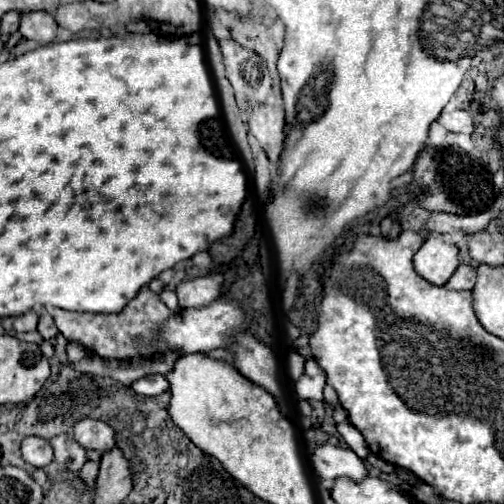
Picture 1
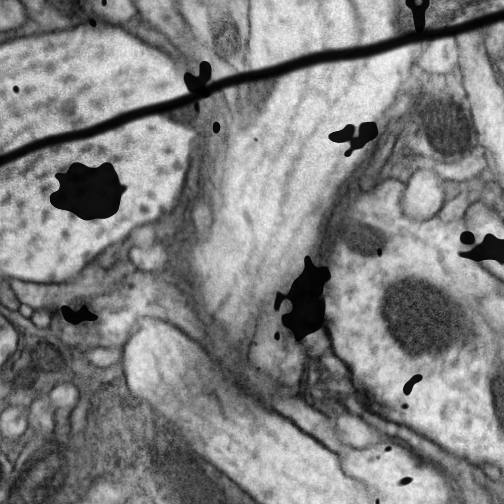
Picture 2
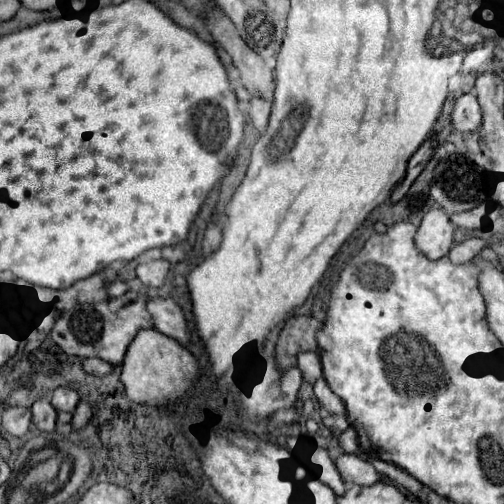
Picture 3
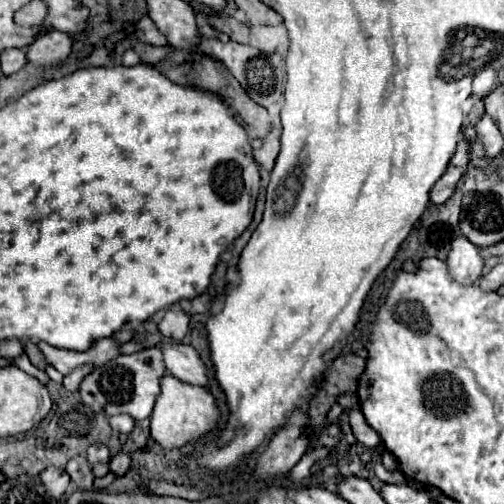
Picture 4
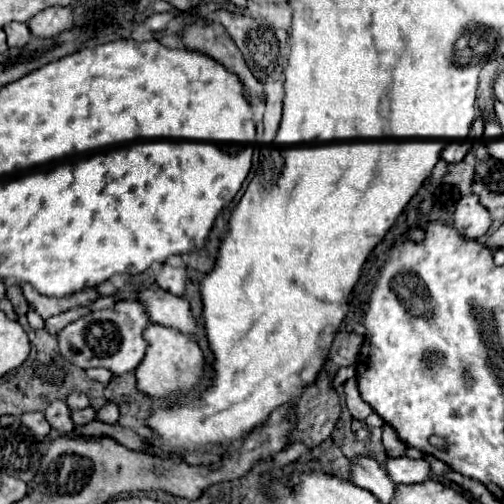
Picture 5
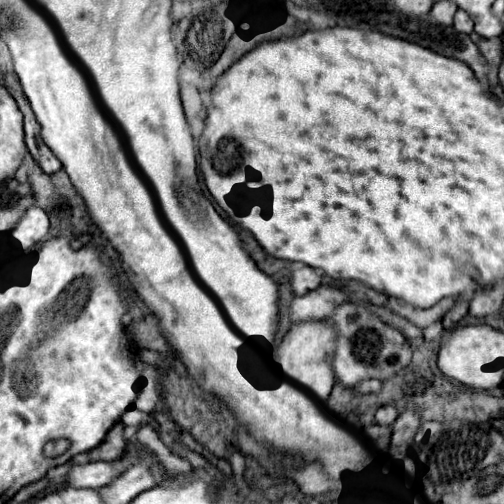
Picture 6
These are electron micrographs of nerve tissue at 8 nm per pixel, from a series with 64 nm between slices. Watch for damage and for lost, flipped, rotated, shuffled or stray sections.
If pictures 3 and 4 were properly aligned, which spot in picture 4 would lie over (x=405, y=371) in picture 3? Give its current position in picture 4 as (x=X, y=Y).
(x=438, y=401)

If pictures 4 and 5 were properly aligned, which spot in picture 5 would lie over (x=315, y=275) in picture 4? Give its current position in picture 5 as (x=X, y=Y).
(x=306, y=241)

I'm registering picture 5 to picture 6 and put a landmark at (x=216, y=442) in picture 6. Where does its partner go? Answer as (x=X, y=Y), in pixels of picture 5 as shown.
(x=296, y=448)

